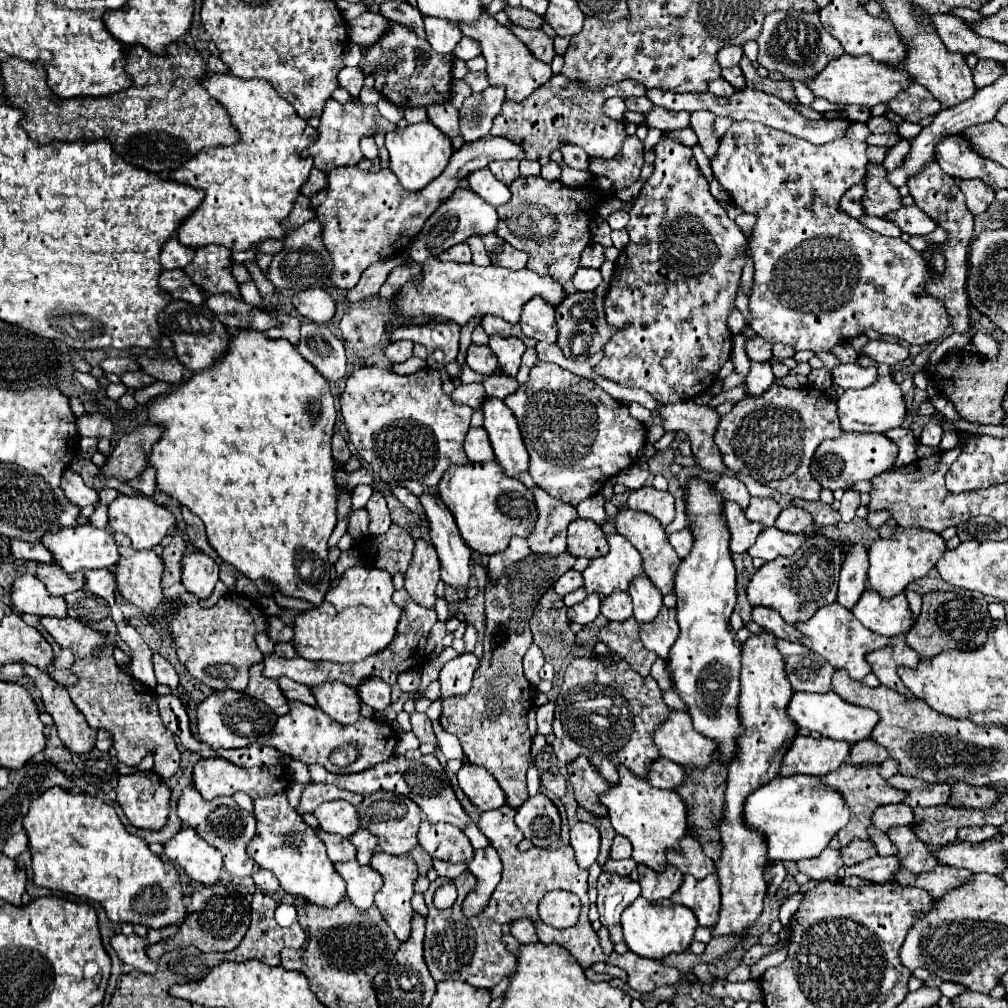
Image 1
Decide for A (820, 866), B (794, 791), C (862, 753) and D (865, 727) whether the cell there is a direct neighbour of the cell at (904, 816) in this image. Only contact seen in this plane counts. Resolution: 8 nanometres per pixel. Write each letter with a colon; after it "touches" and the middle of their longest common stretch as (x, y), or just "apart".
A: apart
B: apart
C: apart
D: apart

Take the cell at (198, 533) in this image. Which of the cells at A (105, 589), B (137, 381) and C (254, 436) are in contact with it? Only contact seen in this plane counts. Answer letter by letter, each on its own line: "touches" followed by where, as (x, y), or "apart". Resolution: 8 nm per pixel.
A: apart
B: apart
C: touches (205, 531)

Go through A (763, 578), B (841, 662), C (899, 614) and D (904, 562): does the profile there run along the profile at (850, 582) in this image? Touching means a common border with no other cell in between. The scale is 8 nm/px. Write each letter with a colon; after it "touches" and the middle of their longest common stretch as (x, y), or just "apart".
A: touches (838, 580)
B: touches (843, 606)
C: touches (858, 599)
D: touches (867, 568)

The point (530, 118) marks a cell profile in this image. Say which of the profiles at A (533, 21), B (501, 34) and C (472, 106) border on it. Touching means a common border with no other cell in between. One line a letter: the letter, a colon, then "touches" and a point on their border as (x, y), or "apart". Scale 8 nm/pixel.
A: apart
B: touches (529, 94)
C: touches (495, 116)

